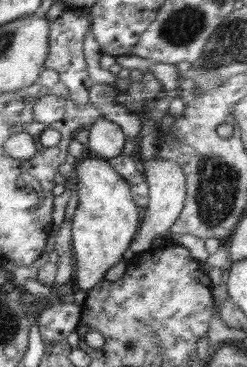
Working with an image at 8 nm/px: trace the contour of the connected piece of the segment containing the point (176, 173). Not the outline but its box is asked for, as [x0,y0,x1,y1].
[131,157,186,254]

